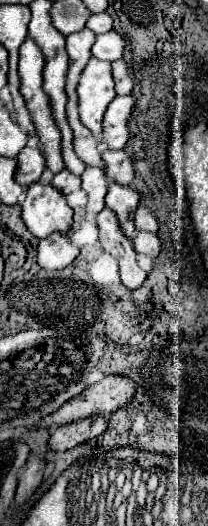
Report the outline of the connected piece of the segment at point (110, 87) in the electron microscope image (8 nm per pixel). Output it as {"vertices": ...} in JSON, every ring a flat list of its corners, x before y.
{"vertices":[[90,57,88,65,82,71,76,93,78,93,80,121,92,131,96,139,100,139,100,121,104,117,104,109,116,97,110,63,96,61,94,57]]}

